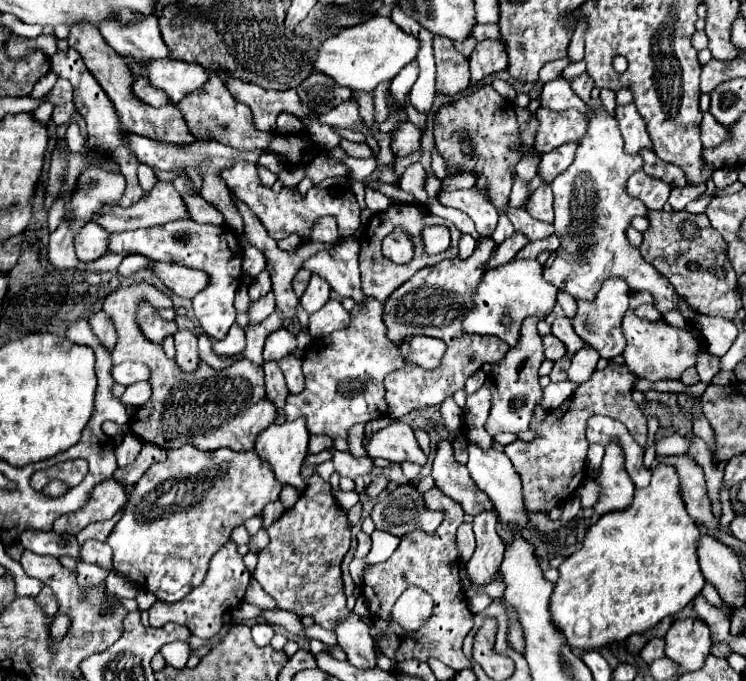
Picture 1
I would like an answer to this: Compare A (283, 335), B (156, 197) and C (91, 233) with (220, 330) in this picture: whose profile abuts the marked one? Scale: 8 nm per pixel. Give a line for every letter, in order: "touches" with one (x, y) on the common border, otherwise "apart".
A: apart
B: touches (152, 226)
C: touches (108, 243)

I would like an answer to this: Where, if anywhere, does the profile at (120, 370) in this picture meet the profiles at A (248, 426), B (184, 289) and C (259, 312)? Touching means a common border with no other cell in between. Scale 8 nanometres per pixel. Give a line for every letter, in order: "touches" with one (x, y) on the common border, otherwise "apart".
A: touches (139, 362)
B: apart
C: apart

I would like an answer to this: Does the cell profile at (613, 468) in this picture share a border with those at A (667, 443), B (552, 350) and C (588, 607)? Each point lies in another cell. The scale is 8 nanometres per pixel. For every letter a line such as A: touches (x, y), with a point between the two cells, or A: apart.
A: apart
B: apart
C: touches (622, 508)

